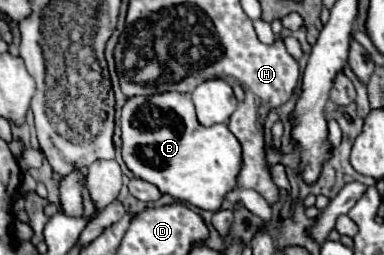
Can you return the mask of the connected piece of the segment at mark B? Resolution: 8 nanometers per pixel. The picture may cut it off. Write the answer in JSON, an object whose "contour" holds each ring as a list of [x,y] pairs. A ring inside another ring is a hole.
{"contour":[[[166,92],[166,94],[152,94],[150,98],[146,96],[126,98],[122,106],[122,116],[120,116],[120,130],[122,130],[124,164],[134,176],[154,184],[162,194],[170,194],[172,198],[182,200],[186,204],[216,212],[222,204],[224,194],[228,190],[234,190],[236,176],[238,176],[240,162],[242,162],[240,142],[224,124],[214,124],[210,128],[202,126],[196,120],[194,104],[188,94]]]}

